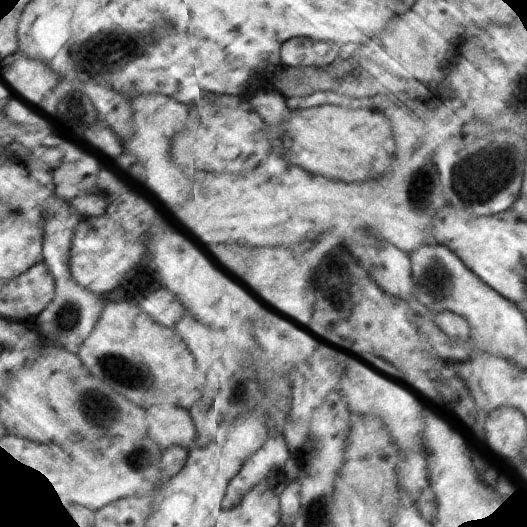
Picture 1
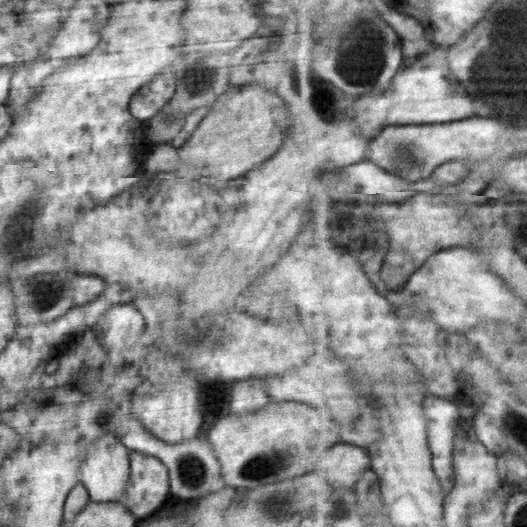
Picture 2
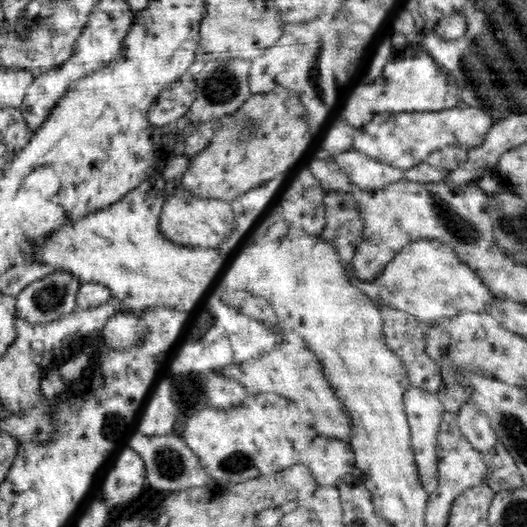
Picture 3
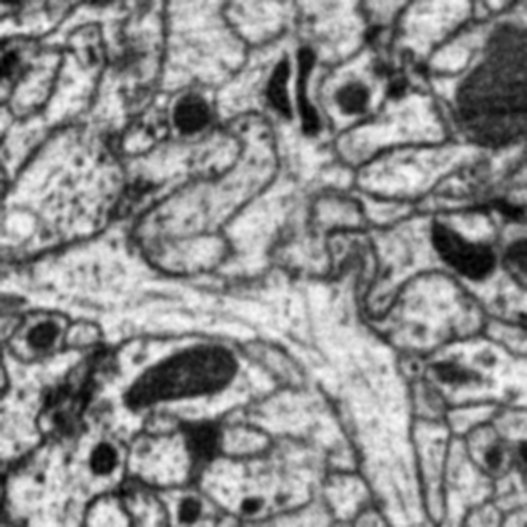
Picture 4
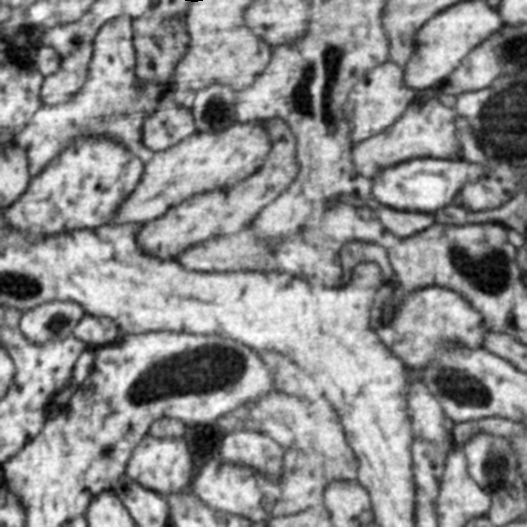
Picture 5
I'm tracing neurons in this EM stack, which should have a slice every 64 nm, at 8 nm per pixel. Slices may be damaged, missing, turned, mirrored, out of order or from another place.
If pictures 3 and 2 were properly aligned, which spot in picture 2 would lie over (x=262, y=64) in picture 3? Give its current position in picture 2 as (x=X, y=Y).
(x=240, y=55)

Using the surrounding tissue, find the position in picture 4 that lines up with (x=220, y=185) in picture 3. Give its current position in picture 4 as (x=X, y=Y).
(x=198, y=215)

